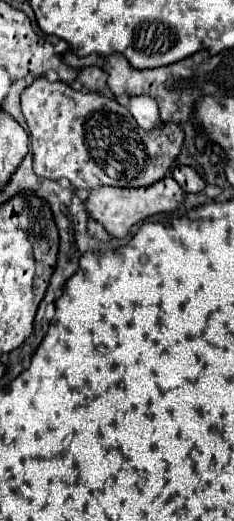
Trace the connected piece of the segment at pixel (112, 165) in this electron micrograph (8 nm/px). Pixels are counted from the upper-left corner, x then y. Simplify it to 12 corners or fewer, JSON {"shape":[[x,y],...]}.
{"shape":[[97,92],[21,94],[33,172],[73,188],[165,178],[183,128]]}

